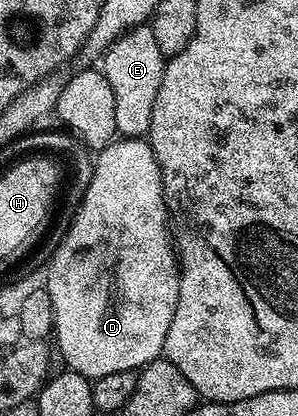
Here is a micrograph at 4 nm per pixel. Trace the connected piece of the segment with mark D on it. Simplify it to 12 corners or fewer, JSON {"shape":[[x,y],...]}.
{"shape":[[147,140],[95,154],[46,266],[71,372],[163,354],[180,267]]}

